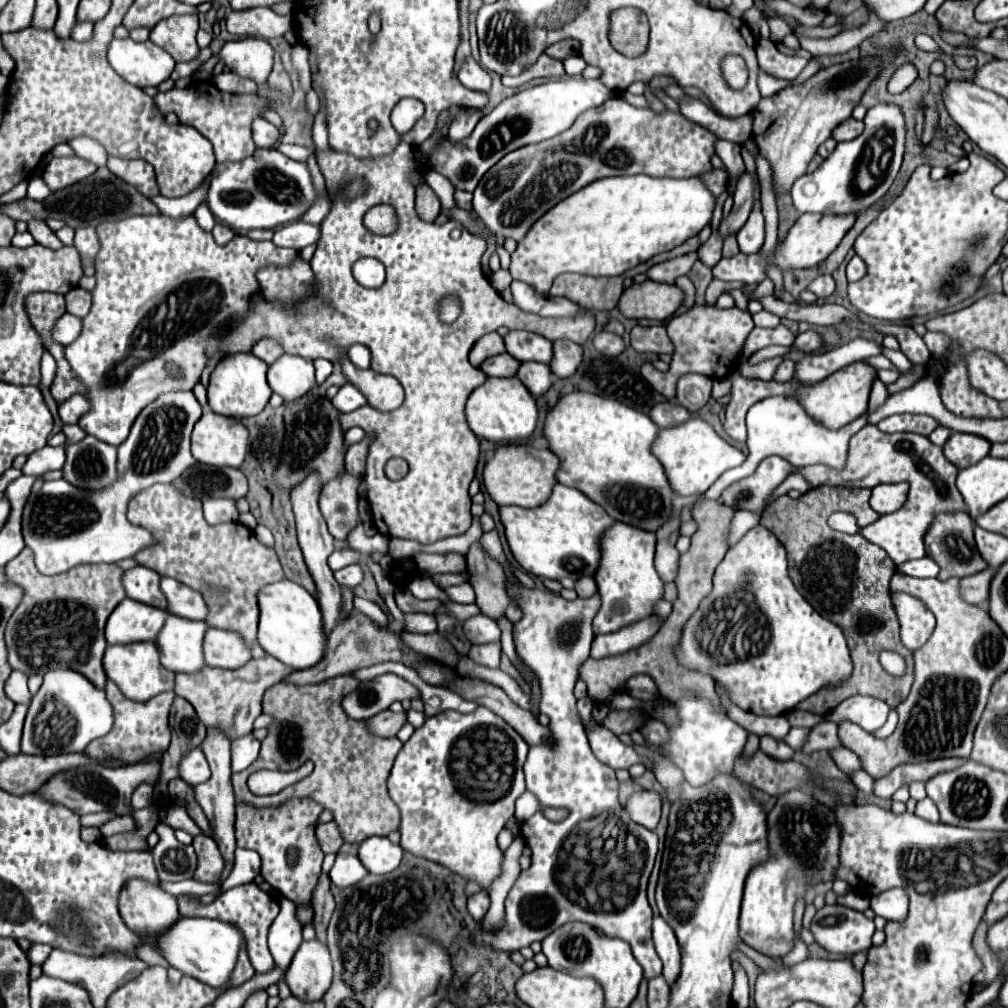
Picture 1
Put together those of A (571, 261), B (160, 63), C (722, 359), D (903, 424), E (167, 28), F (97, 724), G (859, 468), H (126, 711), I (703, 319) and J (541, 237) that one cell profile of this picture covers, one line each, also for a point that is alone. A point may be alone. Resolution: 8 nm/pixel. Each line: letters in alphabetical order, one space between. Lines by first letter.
A J
B
C I
D
E
F
G
H

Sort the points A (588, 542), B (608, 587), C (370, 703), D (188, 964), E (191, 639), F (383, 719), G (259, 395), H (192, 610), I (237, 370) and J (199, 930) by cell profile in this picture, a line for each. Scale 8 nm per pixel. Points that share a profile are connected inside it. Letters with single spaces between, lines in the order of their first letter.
A
B
C
D J
E
F
G I
H

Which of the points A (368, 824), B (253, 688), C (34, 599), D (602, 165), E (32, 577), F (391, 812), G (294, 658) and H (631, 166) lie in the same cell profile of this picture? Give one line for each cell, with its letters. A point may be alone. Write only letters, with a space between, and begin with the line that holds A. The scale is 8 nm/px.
A F
B
C E
D H
G

